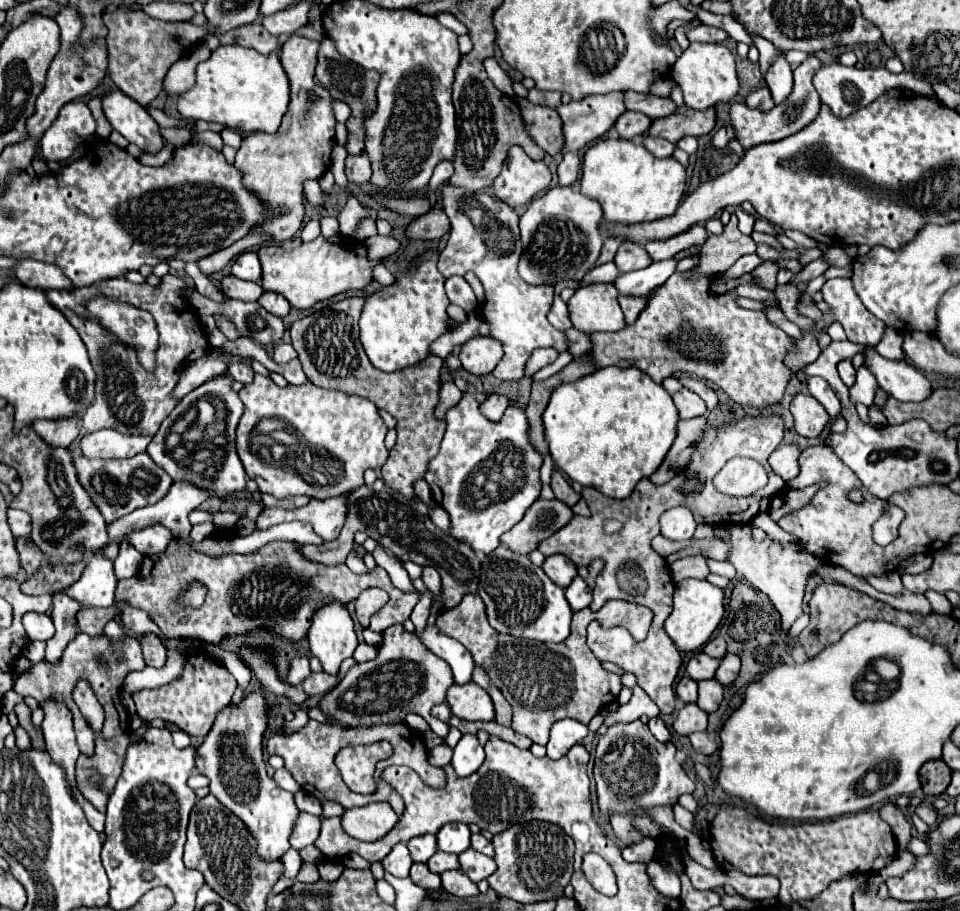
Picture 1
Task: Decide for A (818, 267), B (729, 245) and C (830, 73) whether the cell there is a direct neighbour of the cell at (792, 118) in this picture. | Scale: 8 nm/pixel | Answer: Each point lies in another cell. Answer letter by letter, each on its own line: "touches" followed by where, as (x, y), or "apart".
A: apart
B: apart
C: touches (814, 86)

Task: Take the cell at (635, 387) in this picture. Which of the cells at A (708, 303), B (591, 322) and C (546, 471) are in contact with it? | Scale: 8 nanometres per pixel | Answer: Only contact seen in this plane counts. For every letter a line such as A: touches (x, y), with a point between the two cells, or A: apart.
A: touches (635, 368)
B: apart
C: touches (552, 459)

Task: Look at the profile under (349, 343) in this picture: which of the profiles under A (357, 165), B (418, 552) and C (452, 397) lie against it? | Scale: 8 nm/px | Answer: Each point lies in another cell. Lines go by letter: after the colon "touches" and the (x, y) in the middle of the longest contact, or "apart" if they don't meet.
A: apart
B: touches (403, 496)
C: touches (436, 404)

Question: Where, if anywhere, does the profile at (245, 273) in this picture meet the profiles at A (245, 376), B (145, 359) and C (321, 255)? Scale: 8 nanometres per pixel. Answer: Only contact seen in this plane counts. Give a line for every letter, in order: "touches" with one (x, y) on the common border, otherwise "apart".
A: apart
B: apart
C: touches (260, 265)

